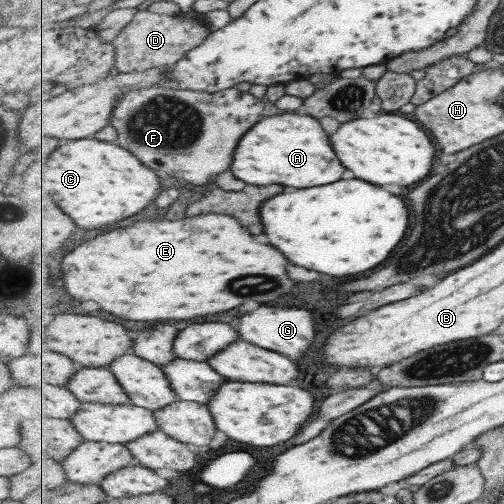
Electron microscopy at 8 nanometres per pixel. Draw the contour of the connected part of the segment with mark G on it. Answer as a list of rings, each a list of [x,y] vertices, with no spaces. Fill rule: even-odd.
[[[261,306],[255,312],[247,312],[239,318],[239,334],[246,341],[259,345],[261,348],[271,348],[275,352],[290,356],[297,360],[305,356],[317,338],[317,322],[309,310],[295,310],[295,308],[273,308]]]

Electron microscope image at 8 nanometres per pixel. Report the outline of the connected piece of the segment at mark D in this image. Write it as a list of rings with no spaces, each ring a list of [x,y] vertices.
[[[137,12],[133,20],[122,28],[113,39],[116,46],[115,66],[123,74],[129,72],[145,72],[151,68],[163,68],[165,74],[173,72],[177,62],[205,40],[209,39],[215,28],[198,18],[184,18],[183,16],[167,16],[155,12]]]

